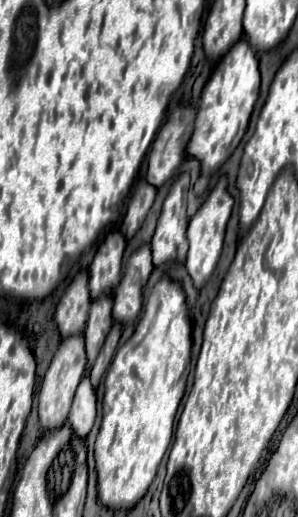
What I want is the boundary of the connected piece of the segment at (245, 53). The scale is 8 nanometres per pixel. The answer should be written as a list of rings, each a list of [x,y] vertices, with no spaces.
[[[242,38],[220,58],[218,66],[214,68],[214,72],[212,72],[210,80],[206,82],[202,96],[200,96],[200,106],[198,106],[198,116],[194,122],[192,140],[188,142],[188,148],[186,148],[186,154],[198,158],[202,164],[202,176],[194,186],[196,194],[202,194],[206,190],[210,174],[216,172],[240,144],[240,140],[246,132],[252,108],[258,98],[258,90],[260,90],[258,56],[250,48],[248,40]]]

